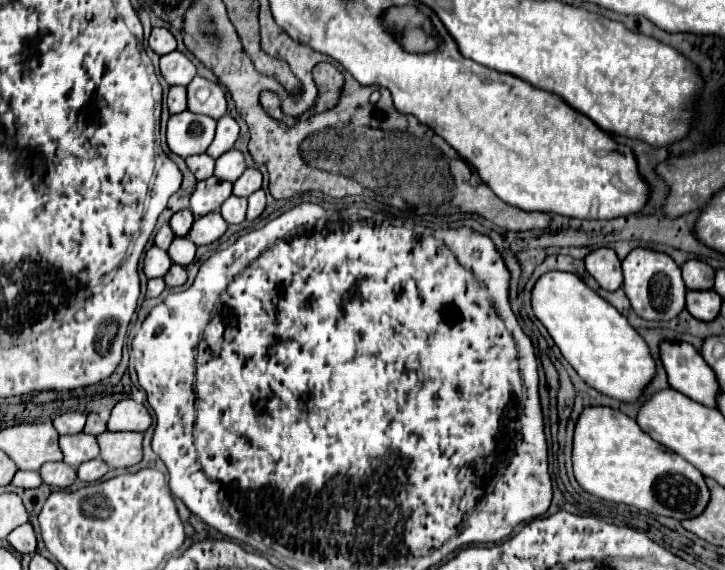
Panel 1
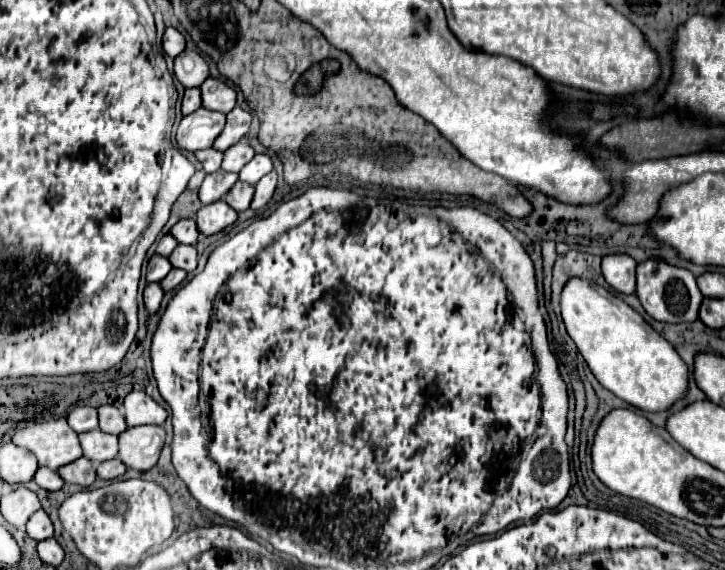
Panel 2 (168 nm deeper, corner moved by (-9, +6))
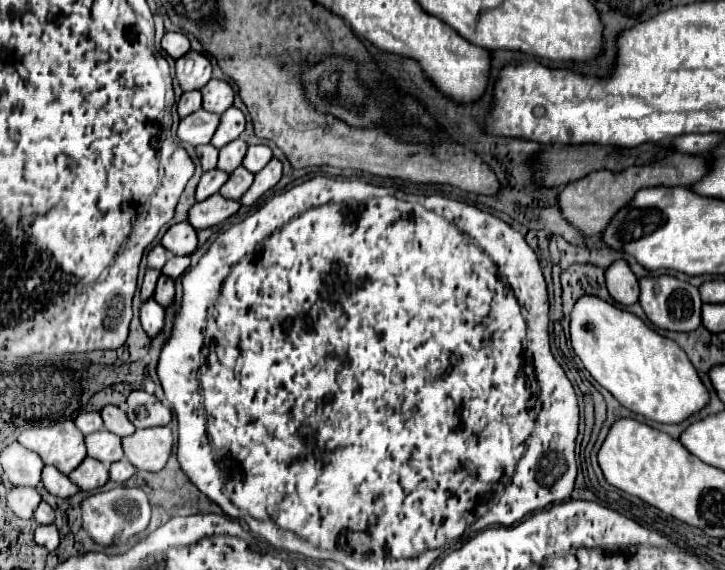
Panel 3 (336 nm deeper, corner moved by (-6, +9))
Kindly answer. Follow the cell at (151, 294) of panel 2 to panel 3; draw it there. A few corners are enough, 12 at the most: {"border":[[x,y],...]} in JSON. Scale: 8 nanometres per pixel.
{"border":[[153,297],[141,303],[141,325],[149,337],[163,329],[165,311]]}

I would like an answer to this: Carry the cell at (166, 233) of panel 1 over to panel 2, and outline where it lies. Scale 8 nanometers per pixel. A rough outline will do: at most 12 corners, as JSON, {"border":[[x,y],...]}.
{"border":[[172,234],[158,242],[156,254],[170,256],[178,242]]}

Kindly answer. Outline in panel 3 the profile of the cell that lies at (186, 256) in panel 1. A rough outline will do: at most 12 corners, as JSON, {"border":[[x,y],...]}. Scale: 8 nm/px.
{"border":[[171,255],[163,273],[177,279],[189,269],[191,257]]}

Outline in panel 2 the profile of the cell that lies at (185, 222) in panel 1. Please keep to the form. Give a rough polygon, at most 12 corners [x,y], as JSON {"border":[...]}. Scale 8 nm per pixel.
{"border":[[180,220],[170,234],[178,244],[196,246],[200,236],[194,220]]}

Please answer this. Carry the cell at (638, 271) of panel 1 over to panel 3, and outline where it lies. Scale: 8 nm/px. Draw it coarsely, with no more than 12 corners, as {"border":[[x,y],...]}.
{"border":[[673,275],[641,277],[639,303],[661,329],[701,325],[699,289]]}

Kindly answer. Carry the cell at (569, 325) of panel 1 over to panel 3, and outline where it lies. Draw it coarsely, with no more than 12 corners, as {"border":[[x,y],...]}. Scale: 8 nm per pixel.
{"border":[[597,295],[571,345],[623,407],[681,423],[709,401],[677,343]]}

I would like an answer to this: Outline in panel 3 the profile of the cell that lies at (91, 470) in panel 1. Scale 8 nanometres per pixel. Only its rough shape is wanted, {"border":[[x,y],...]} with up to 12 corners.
{"border":[[127,459],[109,467],[109,479],[127,481],[135,469]]}

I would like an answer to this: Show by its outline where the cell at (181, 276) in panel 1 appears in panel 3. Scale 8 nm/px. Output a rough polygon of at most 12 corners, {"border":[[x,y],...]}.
{"border":[[161,275],[155,301],[167,307],[175,297],[173,279]]}

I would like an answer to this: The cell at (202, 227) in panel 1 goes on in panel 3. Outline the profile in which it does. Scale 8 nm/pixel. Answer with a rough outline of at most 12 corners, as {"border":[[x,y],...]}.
{"border":[[215,193],[189,209],[189,223],[207,229],[229,219],[239,201]]}

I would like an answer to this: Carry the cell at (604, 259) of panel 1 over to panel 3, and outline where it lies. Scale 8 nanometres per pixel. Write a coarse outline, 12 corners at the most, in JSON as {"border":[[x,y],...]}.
{"border":[[625,259],[605,271],[611,297],[623,305],[639,299],[639,283]]}

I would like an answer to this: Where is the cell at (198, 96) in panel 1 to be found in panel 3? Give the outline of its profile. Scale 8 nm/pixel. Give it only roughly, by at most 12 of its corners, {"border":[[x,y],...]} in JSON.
{"border":[[211,79],[201,87],[203,109],[221,115],[233,105],[233,87]]}

